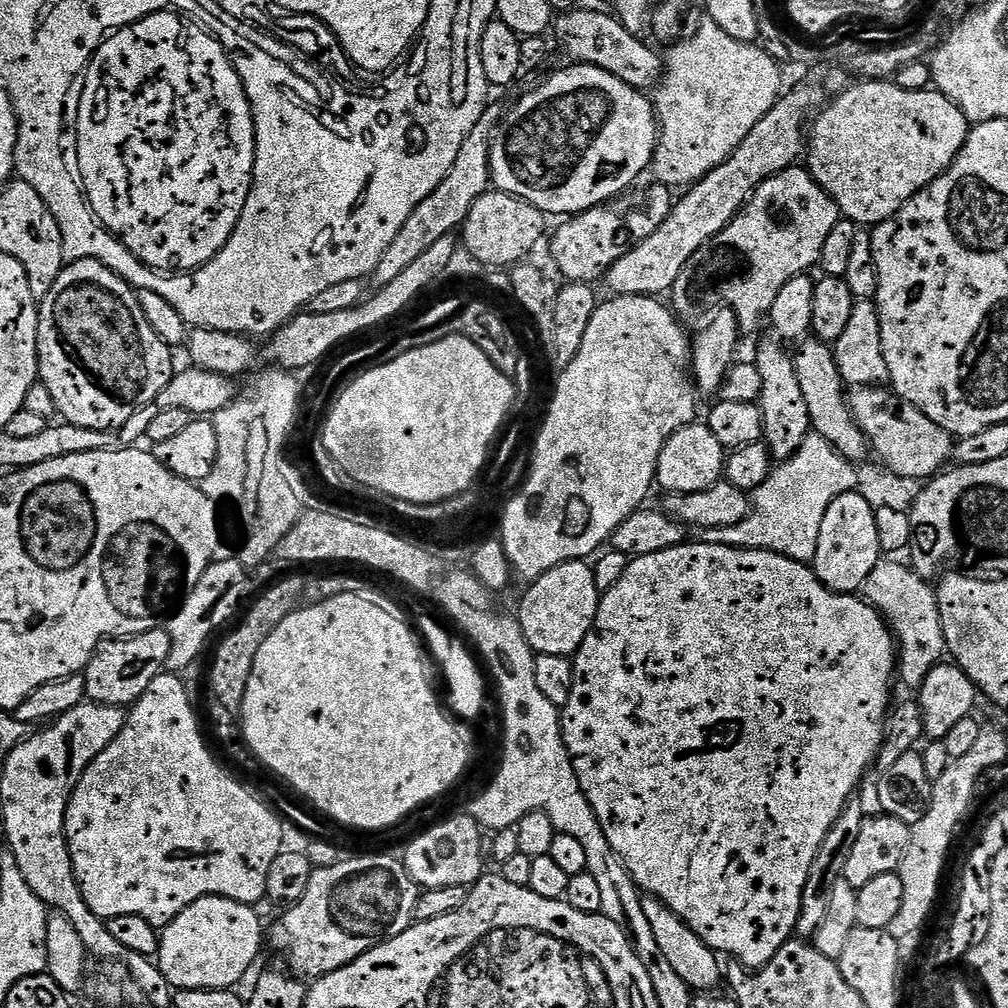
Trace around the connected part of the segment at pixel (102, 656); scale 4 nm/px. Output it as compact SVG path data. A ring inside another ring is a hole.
M163 627L143 632L137 636L103 640L92 653L92 661L82 675L88 691L87 699L94 704L131 706L140 695L168 668L170 634Z

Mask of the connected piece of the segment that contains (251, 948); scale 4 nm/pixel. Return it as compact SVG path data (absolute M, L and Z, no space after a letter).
M204 896L198 902L186 906L178 918L174 918L160 932L158 963L166 982L179 990L235 989L236 983L252 968L260 956L260 943L265 943L266 928L260 925L260 916L251 904L240 904L224 896Z

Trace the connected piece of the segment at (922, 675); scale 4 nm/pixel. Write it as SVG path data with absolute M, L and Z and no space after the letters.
M911 566L883 569L884 581L873 583L871 603L877 612L890 621L890 627L898 641L898 680L912 690L918 690L926 682L926 674L945 659L942 618L938 614L936 589Z

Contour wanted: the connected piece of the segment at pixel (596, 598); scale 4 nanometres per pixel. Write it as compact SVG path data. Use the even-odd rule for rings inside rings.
M571 560L562 566L554 566L554 570L542 574L542 578L531 581L527 588L528 593L520 600L518 619L522 626L522 634L528 645L537 654L558 654L569 658L575 657L576 652L582 646L582 642L587 638L588 631L592 629L592 624L596 621L596 612L600 608L602 593L594 582L592 564L584 560Z

